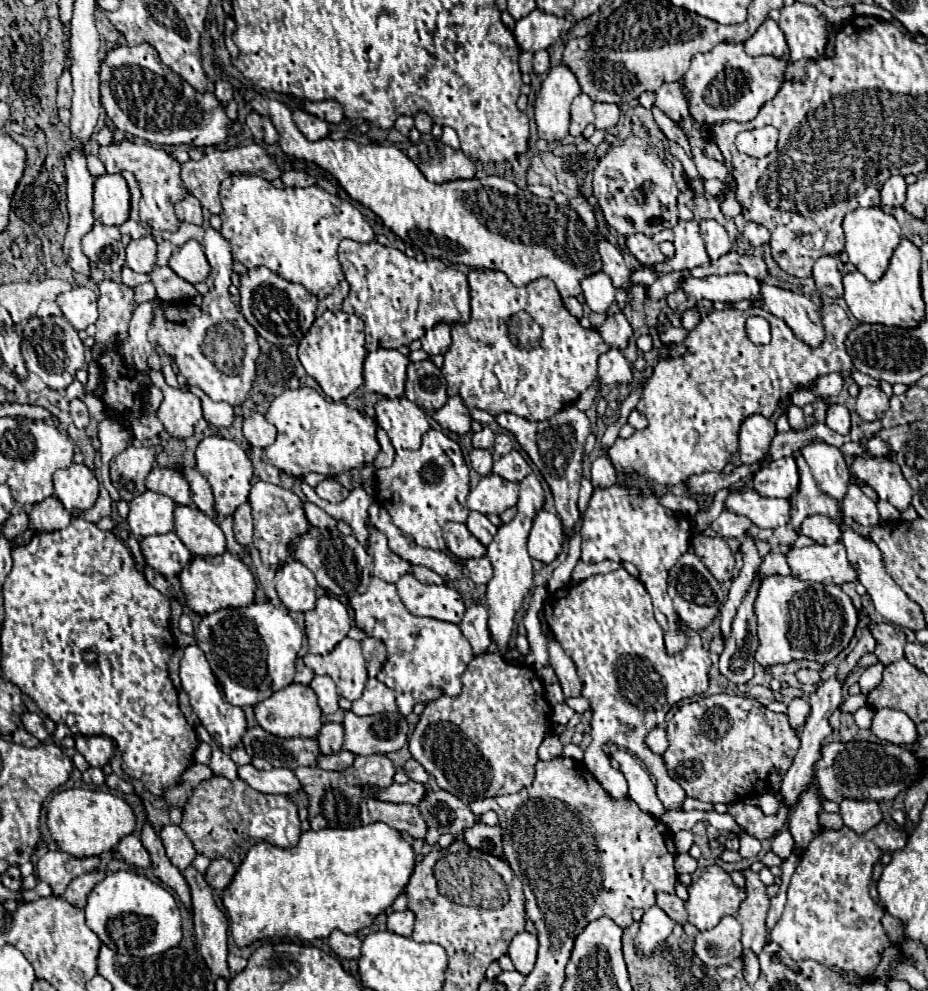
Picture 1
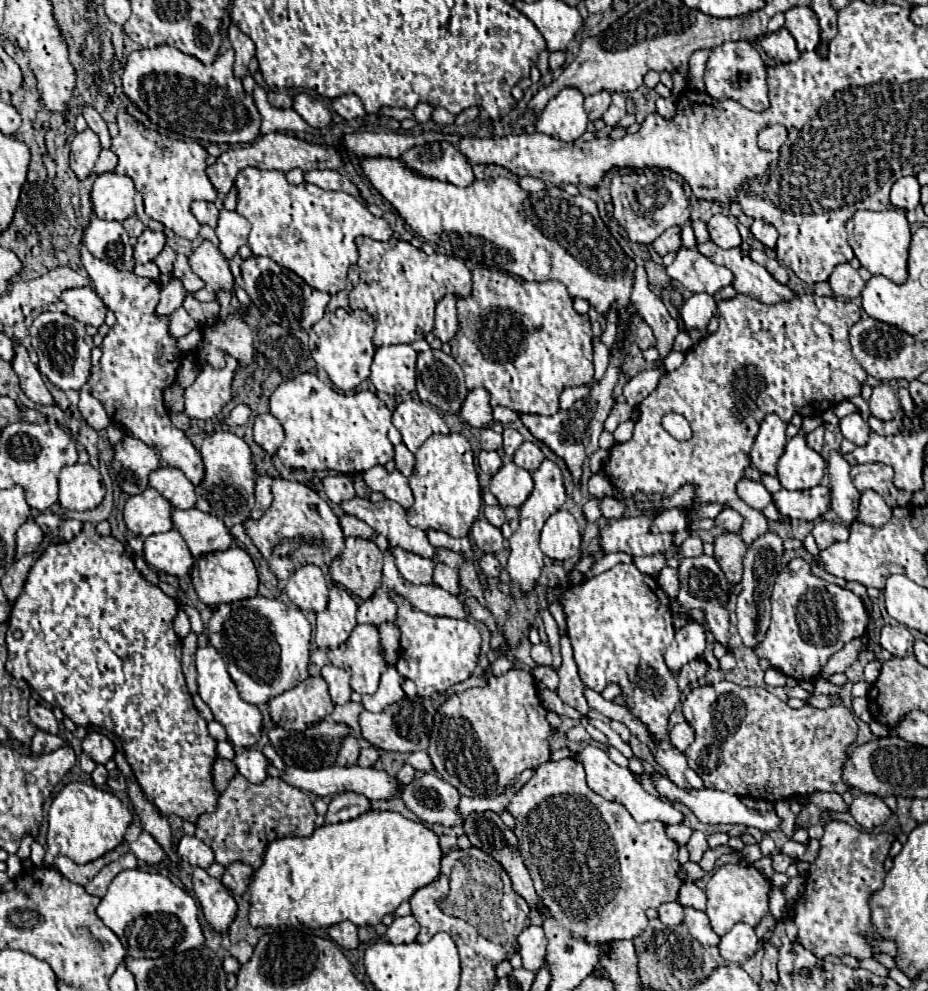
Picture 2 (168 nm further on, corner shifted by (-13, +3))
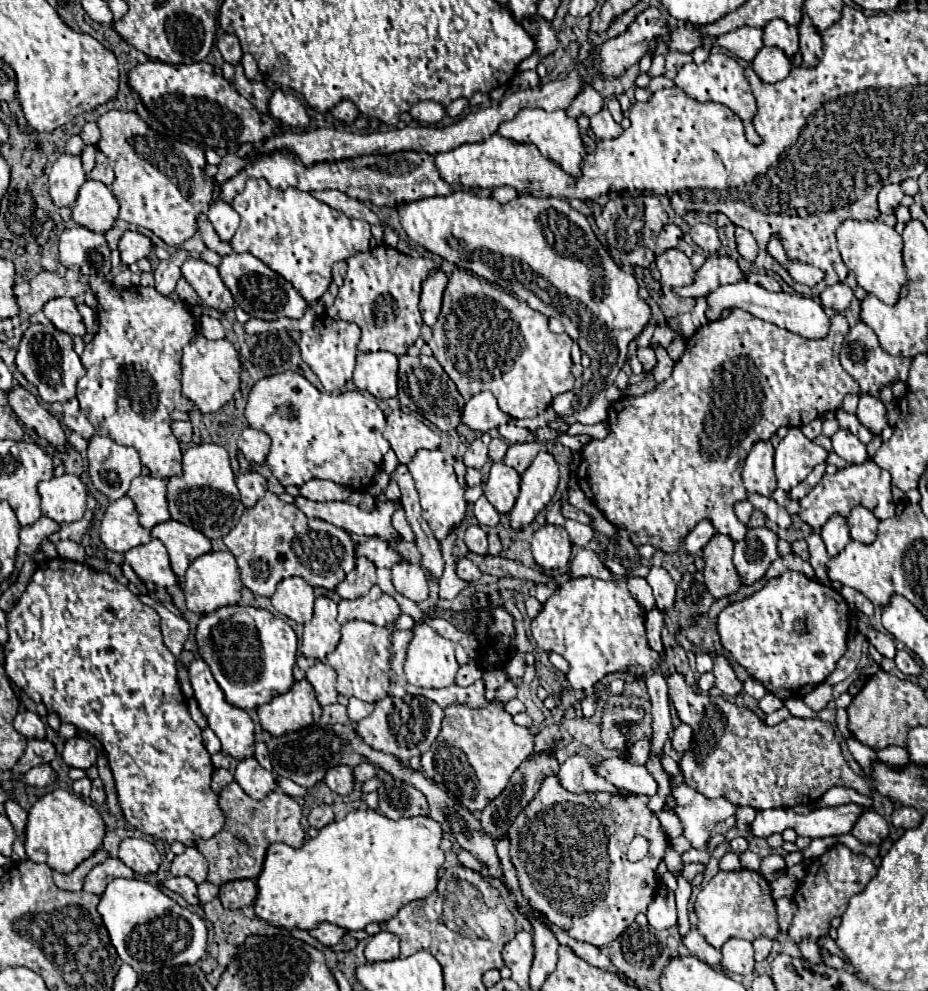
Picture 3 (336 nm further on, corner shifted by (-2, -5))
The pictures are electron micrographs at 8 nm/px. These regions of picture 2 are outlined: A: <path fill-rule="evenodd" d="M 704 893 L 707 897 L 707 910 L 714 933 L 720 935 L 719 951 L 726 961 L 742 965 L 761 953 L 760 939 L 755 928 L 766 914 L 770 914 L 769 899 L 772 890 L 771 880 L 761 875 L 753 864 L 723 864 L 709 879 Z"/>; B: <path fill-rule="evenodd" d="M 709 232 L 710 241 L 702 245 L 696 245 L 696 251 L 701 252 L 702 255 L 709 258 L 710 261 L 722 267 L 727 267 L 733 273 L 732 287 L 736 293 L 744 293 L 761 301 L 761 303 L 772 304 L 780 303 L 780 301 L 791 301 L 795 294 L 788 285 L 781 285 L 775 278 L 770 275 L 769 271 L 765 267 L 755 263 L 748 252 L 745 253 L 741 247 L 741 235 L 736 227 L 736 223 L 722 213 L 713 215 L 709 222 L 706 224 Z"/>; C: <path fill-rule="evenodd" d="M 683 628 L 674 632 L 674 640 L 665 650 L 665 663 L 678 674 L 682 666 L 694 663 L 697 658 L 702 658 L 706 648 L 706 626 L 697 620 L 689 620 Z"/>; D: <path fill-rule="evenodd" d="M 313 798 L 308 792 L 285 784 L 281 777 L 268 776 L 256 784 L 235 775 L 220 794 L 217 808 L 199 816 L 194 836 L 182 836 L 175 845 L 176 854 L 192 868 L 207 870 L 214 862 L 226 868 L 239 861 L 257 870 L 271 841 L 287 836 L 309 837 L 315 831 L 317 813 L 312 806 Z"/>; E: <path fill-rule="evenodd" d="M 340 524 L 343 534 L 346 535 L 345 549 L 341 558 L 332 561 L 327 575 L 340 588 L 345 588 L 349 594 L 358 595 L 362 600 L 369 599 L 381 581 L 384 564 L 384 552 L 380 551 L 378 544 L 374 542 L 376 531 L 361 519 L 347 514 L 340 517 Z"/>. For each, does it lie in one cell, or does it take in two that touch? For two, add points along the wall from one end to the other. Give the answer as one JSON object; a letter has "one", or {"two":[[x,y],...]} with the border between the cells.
{"A":{"two":[[754,928],[746,922],[737,922],[720,936]]},"B":{"two":[[710,241],[712,240],[722,248],[738,247]]},"C":"one","D":{"two":[[194,836],[202,840],[212,850],[215,861]]},"E":{"two":[[346,537],[357,536],[373,541]]}}

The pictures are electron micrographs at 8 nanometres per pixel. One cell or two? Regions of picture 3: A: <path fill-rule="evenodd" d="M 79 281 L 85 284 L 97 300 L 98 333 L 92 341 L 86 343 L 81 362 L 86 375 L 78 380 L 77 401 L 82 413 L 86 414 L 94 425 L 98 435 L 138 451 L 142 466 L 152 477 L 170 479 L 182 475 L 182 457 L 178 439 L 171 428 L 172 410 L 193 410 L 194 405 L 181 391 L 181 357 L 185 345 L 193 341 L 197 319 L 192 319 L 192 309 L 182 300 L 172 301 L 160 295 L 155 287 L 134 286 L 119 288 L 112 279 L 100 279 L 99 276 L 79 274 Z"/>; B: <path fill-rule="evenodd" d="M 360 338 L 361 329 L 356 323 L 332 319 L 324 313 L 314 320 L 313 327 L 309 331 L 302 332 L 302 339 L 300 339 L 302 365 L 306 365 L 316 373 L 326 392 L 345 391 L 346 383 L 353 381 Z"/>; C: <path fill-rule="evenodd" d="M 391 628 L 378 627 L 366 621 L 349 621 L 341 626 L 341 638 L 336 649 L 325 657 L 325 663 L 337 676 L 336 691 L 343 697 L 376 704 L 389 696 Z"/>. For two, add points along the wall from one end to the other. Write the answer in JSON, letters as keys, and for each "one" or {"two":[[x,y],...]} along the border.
{"A":"one","B":"one","C":"one"}

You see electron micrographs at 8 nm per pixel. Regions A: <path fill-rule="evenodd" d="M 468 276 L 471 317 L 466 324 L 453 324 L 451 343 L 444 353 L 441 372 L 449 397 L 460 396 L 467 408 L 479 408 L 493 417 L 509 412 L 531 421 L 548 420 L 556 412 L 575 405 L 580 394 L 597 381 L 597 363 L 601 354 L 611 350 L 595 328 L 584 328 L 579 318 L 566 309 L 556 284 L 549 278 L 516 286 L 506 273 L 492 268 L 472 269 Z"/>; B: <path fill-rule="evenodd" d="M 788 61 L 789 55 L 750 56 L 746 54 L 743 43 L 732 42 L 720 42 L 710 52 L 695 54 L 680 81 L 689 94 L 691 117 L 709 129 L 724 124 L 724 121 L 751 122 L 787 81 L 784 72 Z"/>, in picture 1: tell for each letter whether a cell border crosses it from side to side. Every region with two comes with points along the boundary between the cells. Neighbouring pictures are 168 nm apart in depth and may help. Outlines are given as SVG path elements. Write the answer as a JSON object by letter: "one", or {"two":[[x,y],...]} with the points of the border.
{"A":"one","B":"one"}

